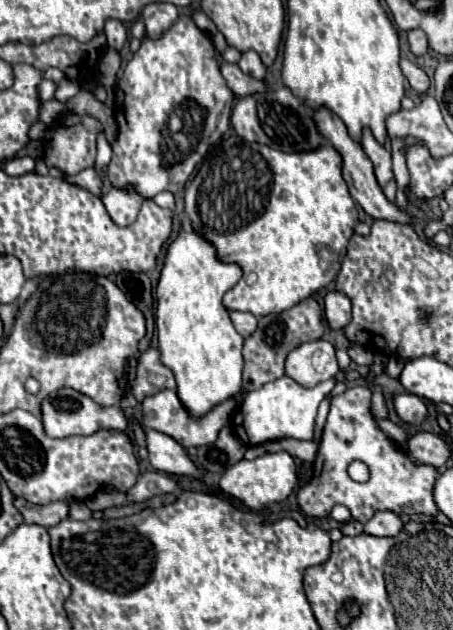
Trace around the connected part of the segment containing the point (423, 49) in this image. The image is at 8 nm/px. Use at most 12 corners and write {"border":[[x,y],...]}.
{"border":[[409,30],[409,46],[415,56],[429,50],[423,30]]}

